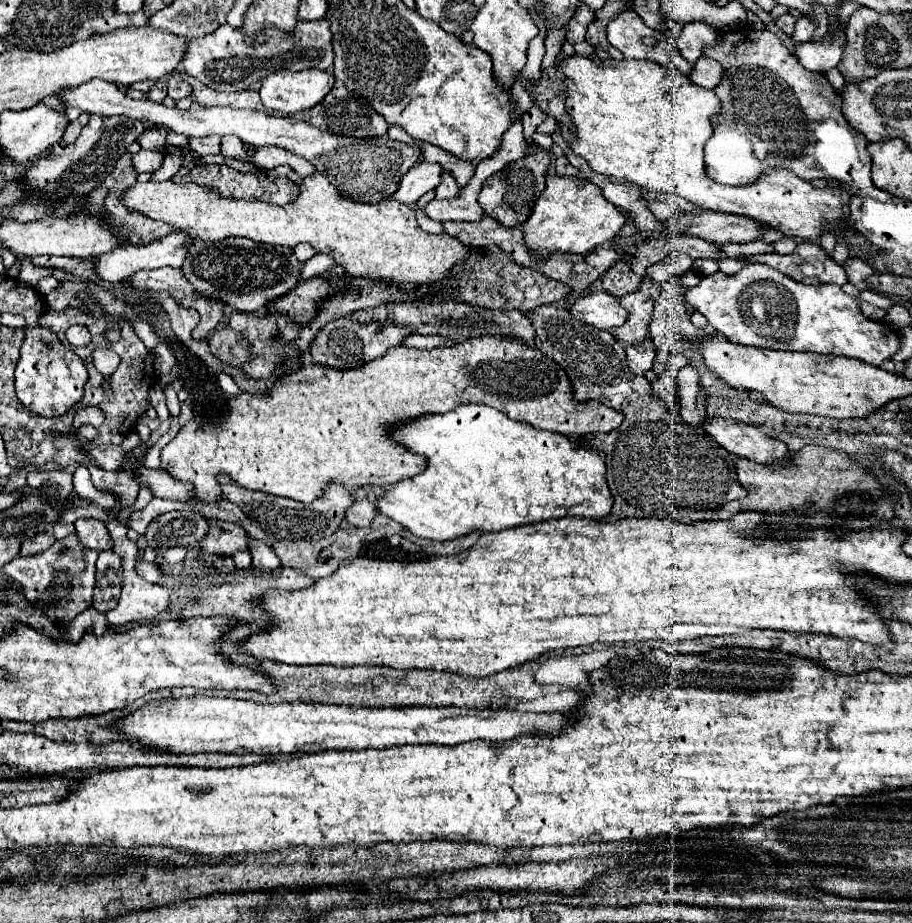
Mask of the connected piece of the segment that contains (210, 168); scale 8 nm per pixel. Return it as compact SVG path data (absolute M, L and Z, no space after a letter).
M190 151L184 153L186 157L186 163L184 167L172 177L172 181L176 183L184 183L184 181L194 181L194 183L200 183L200 185L210 185L210 187L216 187L222 195L230 195L230 197L236 197L236 199L260 199L260 201L270 201L270 203L276 203L276 205L284 205L284 203L290 203L294 197L296 197L296 185L290 181L290 179L268 179L266 175L262 173L240 173L228 165L204 165L204 167L196 167L194 165L194 155Z

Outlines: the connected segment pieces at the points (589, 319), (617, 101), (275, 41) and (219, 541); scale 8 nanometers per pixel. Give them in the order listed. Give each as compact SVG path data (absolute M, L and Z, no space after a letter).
M606 291L576 297L576 301L570 305L570 313L574 319L582 323L598 329L606 329L606 331L620 327L628 317L624 307L620 307L618 297Z
M574 53L574 55L562 55L558 61L560 61L558 69L564 75L564 87L566 87L566 111L574 123L574 131L568 127L560 127L560 131L570 149L576 155L584 157L594 171L628 179L630 183L646 187L650 191L684 197L690 203L696 203L708 211L746 215L770 229L782 231L784 235L808 241L818 239L822 235L822 223L828 221L830 231L834 231L836 235L838 233L844 235L846 245L850 249L850 257L862 257L862 253L868 253L870 245L862 241L858 233L854 233L848 225L844 227L836 225L836 221L842 217L842 203L838 191L816 189L810 181L804 181L786 169L772 169L764 173L764 177L756 181L756 185L748 187L720 185L706 175L704 145L712 137L710 117L716 115L716 111L720 111L720 99L716 99L714 91L696 87L686 75L680 75L674 69L666 69L664 65L656 65L644 59L622 59L622 61L602 59L602 63L596 63L592 57Z
M324 19L320 21L298 21L296 29L286 35L276 29L264 29L258 33L256 45L246 45L242 29L232 29L228 23L218 27L214 33L200 39L188 39L184 43L184 55L180 59L182 69L216 91L244 91L258 89L262 79L276 69L332 69L332 33Z
M208 519L210 533L208 539L204 539L204 543L200 543L204 553L210 555L234 555L236 551L248 549L248 535L244 529L236 527L234 523L220 523L216 519Z

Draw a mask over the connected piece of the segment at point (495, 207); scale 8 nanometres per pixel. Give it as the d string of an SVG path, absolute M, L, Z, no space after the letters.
M546 151L530 153L528 157L506 165L502 171L498 171L496 175L492 175L484 181L484 185L480 189L480 195L478 195L480 207L484 209L486 215L496 219L504 227L522 225L530 217L536 199L542 195L542 191L546 187L548 167L550 167L550 155Z

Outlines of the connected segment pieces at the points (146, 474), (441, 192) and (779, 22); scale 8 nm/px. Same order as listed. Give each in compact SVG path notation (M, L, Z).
M146 467L140 469L140 483L148 485L152 493L160 499L180 499L180 501L192 501L194 499L194 489L190 483L182 483L172 479L168 473L162 469L148 471Z
M444 173L442 183L436 187L436 199L454 199L460 193L460 185L456 183L456 179L452 179L450 173Z
M786 13L786 15L782 15L782 17L776 19L776 27L782 29L786 35L792 35L794 25L796 25L796 17L792 17L790 13Z

